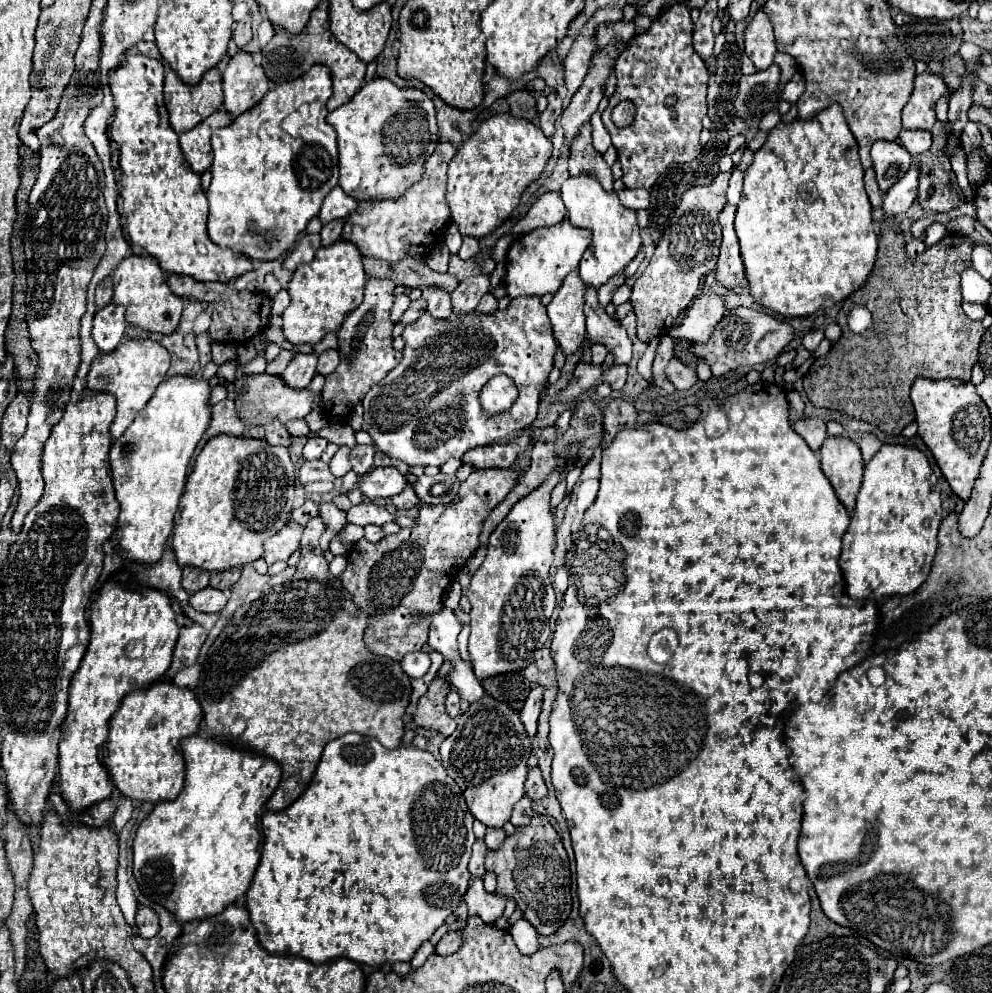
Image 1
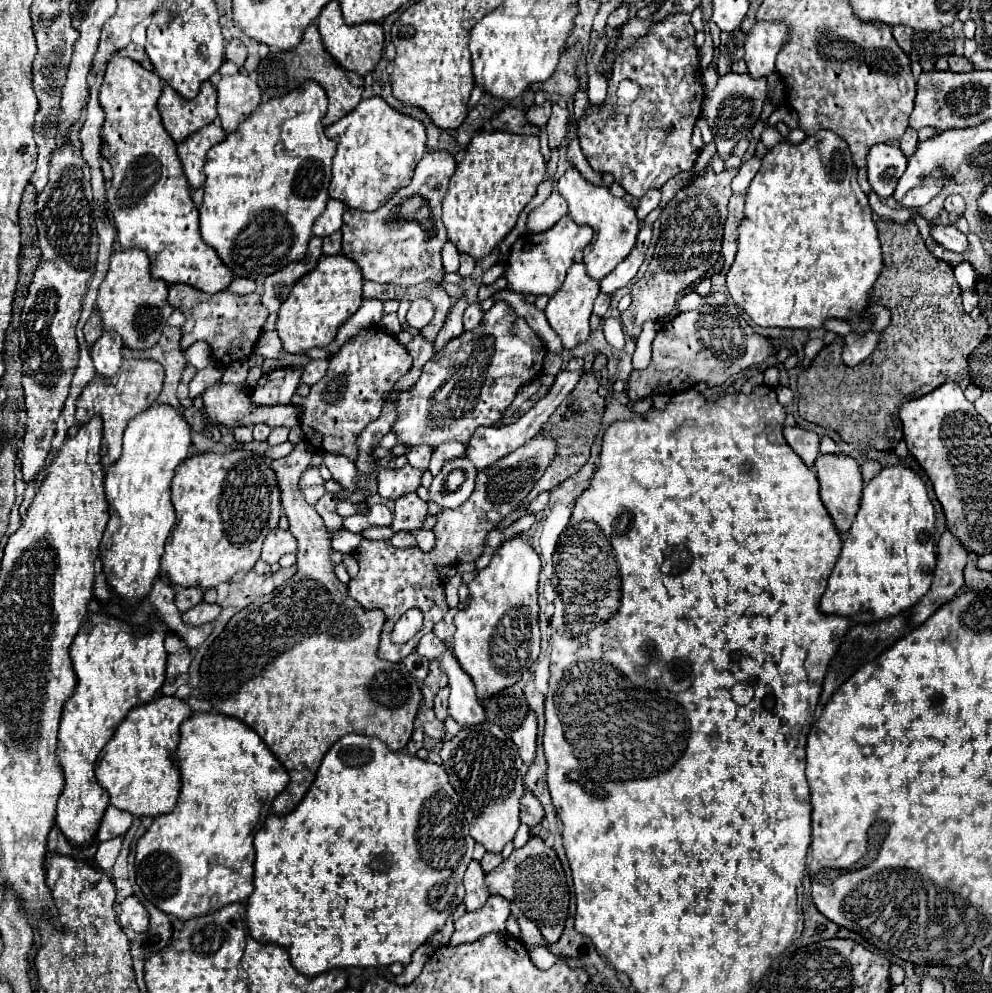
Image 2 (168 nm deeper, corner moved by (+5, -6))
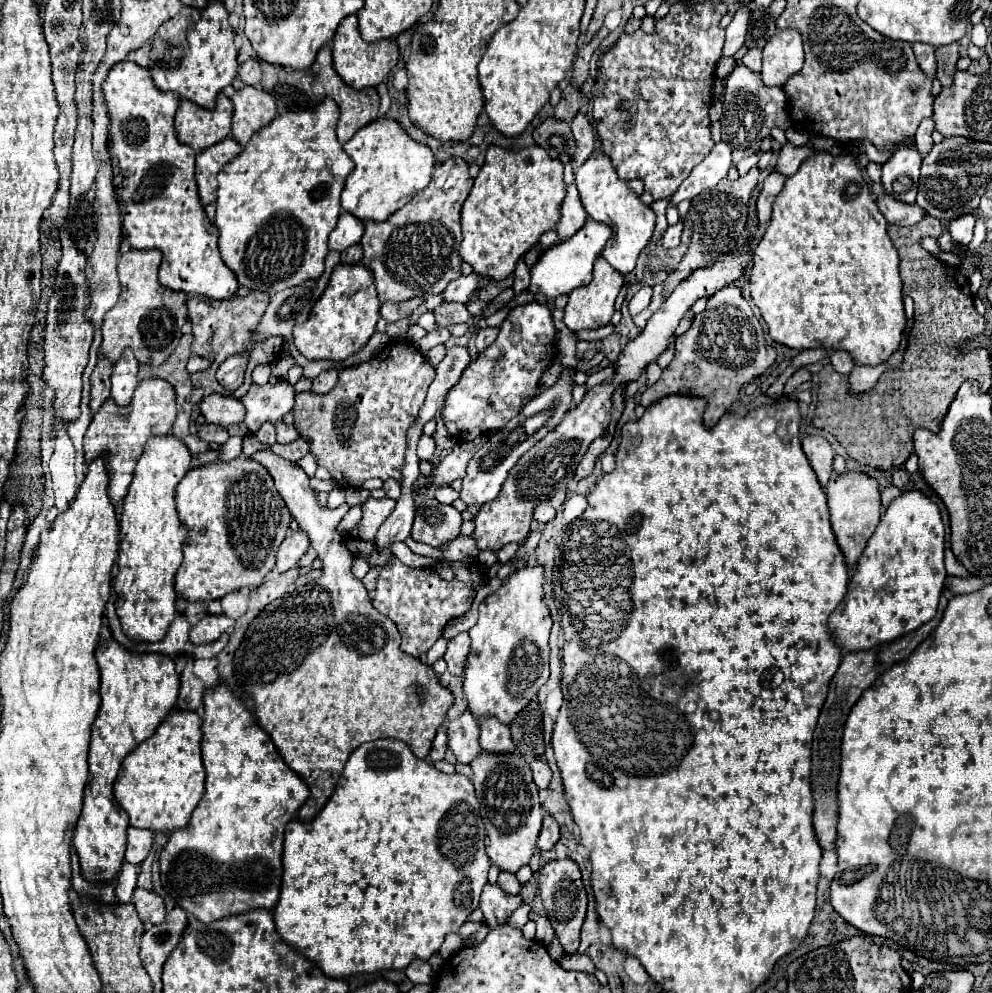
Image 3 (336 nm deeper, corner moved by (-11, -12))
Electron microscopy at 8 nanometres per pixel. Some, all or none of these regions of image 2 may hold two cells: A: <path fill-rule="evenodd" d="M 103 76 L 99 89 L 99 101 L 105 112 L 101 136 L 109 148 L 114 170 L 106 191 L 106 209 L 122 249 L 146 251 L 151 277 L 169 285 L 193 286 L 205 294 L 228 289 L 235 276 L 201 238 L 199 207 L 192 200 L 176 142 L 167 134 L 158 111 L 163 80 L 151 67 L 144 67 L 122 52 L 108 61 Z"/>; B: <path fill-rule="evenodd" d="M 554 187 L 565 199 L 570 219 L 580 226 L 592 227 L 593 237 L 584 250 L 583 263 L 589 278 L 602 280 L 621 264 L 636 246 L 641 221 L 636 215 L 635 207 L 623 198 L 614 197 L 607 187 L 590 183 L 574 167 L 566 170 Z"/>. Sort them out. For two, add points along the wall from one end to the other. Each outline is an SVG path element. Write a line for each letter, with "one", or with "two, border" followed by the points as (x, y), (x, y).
A: one
B: one

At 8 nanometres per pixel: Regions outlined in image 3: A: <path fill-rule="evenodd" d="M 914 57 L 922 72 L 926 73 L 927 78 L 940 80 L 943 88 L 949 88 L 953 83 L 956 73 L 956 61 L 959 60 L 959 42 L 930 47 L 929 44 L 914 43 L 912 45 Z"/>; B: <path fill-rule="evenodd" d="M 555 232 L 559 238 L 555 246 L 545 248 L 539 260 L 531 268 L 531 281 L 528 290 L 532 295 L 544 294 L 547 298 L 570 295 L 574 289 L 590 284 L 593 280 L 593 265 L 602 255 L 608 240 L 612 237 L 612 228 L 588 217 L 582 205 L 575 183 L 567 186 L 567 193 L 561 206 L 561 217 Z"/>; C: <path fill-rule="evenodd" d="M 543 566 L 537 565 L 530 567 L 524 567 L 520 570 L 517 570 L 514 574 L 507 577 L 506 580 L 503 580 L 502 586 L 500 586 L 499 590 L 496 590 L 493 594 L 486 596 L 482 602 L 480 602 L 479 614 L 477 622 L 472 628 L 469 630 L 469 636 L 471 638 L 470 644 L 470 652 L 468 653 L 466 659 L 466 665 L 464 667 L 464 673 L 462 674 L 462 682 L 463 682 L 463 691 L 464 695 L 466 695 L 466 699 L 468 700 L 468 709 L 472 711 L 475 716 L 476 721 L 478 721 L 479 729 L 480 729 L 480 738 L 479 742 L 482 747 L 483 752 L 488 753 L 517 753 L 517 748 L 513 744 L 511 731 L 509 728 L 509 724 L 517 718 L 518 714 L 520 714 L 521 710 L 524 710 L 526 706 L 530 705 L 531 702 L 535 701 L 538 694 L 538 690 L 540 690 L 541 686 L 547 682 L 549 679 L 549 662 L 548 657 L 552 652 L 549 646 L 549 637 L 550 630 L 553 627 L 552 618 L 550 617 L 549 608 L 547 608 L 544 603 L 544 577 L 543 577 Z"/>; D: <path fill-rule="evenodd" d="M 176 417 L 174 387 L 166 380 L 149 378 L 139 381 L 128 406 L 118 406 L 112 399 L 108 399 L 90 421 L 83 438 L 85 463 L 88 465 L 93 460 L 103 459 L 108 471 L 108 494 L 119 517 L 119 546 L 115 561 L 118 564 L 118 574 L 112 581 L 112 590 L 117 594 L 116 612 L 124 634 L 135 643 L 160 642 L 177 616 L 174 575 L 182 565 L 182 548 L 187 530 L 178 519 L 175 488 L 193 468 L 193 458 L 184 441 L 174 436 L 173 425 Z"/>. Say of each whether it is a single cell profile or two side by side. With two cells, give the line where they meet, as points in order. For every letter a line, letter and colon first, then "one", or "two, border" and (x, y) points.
A: two, border (935, 48), (934, 56), (936, 59), (937, 77)
B: two, border (588, 217), (572, 235), (559, 241)
C: two, border (478, 721), (482, 717), (494, 716), (502, 723), (508, 725)
D: two, border (172, 433), (152, 436), (145, 443), (120, 503), (119, 512)

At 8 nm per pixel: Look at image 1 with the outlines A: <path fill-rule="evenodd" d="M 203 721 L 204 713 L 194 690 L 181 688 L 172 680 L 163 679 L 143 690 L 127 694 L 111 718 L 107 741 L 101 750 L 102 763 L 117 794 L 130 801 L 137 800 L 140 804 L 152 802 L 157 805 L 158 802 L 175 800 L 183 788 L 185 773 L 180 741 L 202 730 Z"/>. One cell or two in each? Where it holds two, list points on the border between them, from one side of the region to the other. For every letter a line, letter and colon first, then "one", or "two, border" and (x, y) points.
A: one

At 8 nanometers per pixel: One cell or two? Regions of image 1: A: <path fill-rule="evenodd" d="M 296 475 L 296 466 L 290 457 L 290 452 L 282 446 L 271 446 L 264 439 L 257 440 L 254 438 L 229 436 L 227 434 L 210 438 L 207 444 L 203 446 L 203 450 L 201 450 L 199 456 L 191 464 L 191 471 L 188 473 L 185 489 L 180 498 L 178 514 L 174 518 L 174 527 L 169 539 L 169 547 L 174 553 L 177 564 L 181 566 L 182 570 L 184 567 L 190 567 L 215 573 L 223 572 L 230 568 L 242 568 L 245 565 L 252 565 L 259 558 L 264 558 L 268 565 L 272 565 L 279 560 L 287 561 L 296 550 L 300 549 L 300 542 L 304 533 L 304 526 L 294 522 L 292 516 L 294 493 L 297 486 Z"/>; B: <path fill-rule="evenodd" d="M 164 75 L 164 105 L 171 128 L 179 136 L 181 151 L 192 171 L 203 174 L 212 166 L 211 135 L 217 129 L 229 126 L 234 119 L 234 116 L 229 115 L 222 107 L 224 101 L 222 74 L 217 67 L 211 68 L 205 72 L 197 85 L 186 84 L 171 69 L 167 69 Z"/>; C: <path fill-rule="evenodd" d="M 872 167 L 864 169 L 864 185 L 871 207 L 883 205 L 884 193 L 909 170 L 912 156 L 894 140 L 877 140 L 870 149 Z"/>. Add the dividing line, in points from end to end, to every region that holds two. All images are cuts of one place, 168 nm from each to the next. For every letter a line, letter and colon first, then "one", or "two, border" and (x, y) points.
A: two, border (292, 518), (263, 543), (262, 557)
B: two, border (222, 108), (211, 113), (190, 129), (177, 134)
C: two, border (872, 167), (877, 185), (883, 193)

